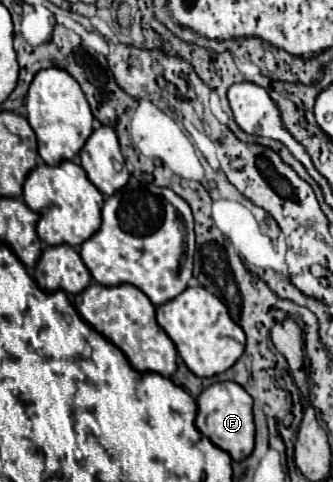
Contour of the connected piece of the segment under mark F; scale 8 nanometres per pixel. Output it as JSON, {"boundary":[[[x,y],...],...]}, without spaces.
{"boundary":[[[233,381],[215,383],[199,395],[197,401],[197,429],[209,437],[217,447],[227,451],[231,459],[243,461],[251,455],[255,447],[255,423],[253,423],[253,397]]]}

